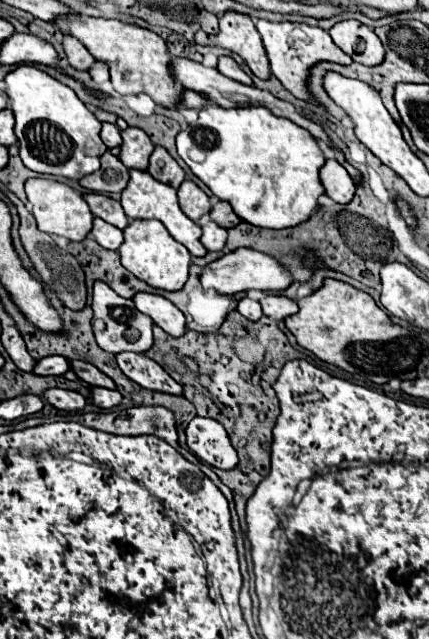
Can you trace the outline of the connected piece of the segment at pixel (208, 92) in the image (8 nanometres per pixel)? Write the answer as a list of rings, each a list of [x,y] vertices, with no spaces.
[[[173,58],[173,62],[171,62],[171,70],[173,70],[173,76],[177,78],[177,82],[181,82],[185,88],[189,88],[189,90],[193,90],[193,92],[205,94],[205,98],[209,98],[209,102],[213,102],[213,104],[217,104],[217,106],[221,106],[221,108],[265,106],[265,108],[269,108],[275,116],[285,116],[285,118],[289,118],[289,120],[297,122],[299,126],[307,128],[307,130],[309,130],[317,140],[323,140],[323,142],[325,142],[333,152],[337,152],[337,154],[335,154],[335,160],[337,160],[337,162],[341,162],[341,166],[349,172],[349,176],[353,178],[353,182],[355,182],[355,184],[361,184],[361,172],[359,172],[359,170],[355,170],[355,168],[345,160],[343,152],[341,152],[339,148],[335,148],[335,146],[333,146],[333,142],[331,142],[331,138],[327,136],[327,132],[325,132],[319,124],[313,124],[311,120],[303,118],[303,116],[295,110],[295,106],[293,106],[293,104],[283,102],[283,100],[275,98],[273,94],[269,94],[269,92],[265,92],[265,90],[259,90],[259,88],[255,88],[255,86],[245,86],[245,84],[241,84],[241,82],[233,82],[233,80],[229,80],[229,78],[221,78],[221,74],[219,74],[215,68],[205,68],[203,64],[193,62],[193,60],[187,60],[187,58]]]

